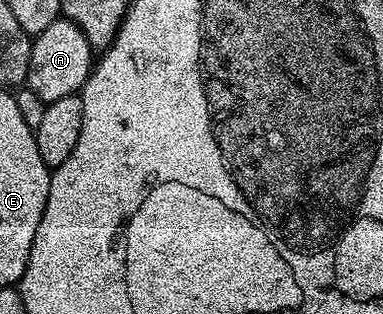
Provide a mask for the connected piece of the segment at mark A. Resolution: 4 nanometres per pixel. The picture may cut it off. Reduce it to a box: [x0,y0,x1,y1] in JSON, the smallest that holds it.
[25,19,93,102]

